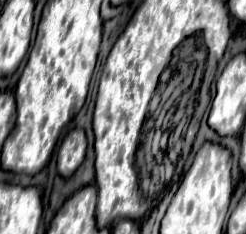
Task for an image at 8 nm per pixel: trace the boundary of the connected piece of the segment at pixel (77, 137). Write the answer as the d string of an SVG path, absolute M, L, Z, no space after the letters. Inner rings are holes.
M70 129L58 149L58 173L62 177L70 177L86 155L86 135L82 129Z

